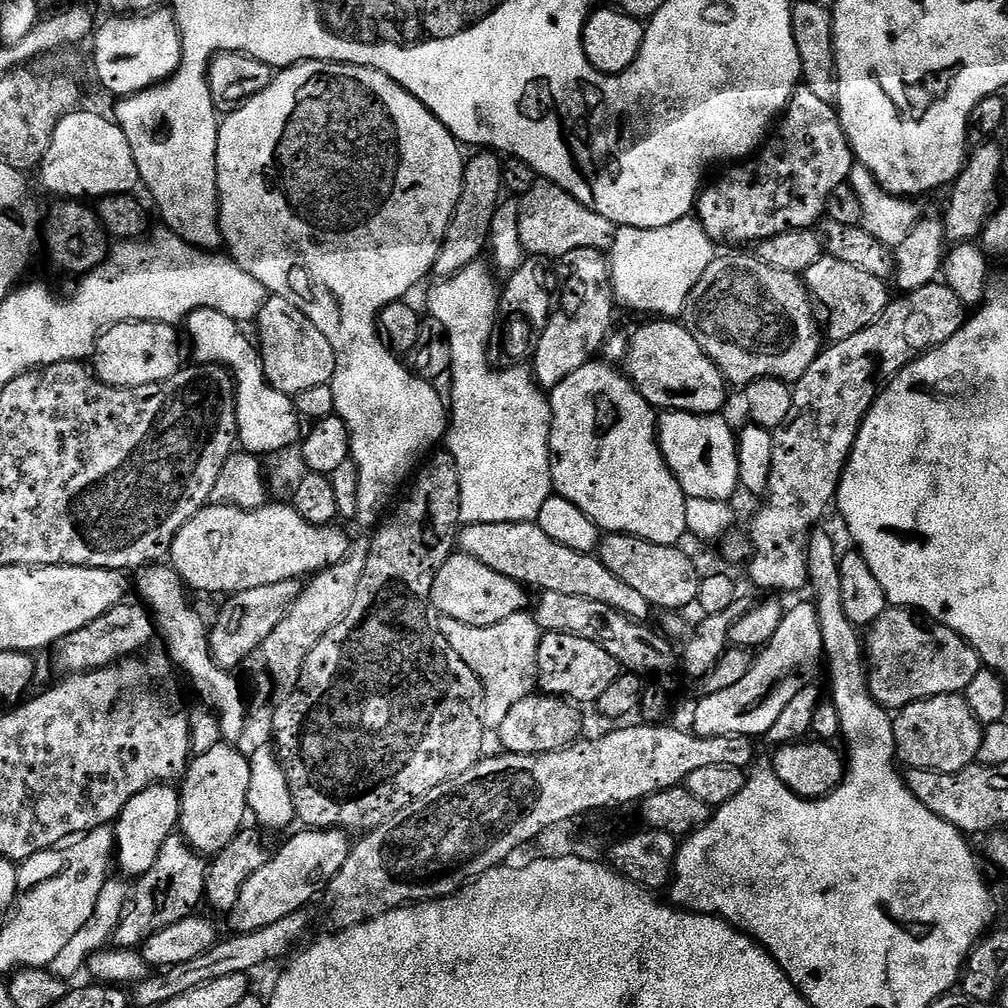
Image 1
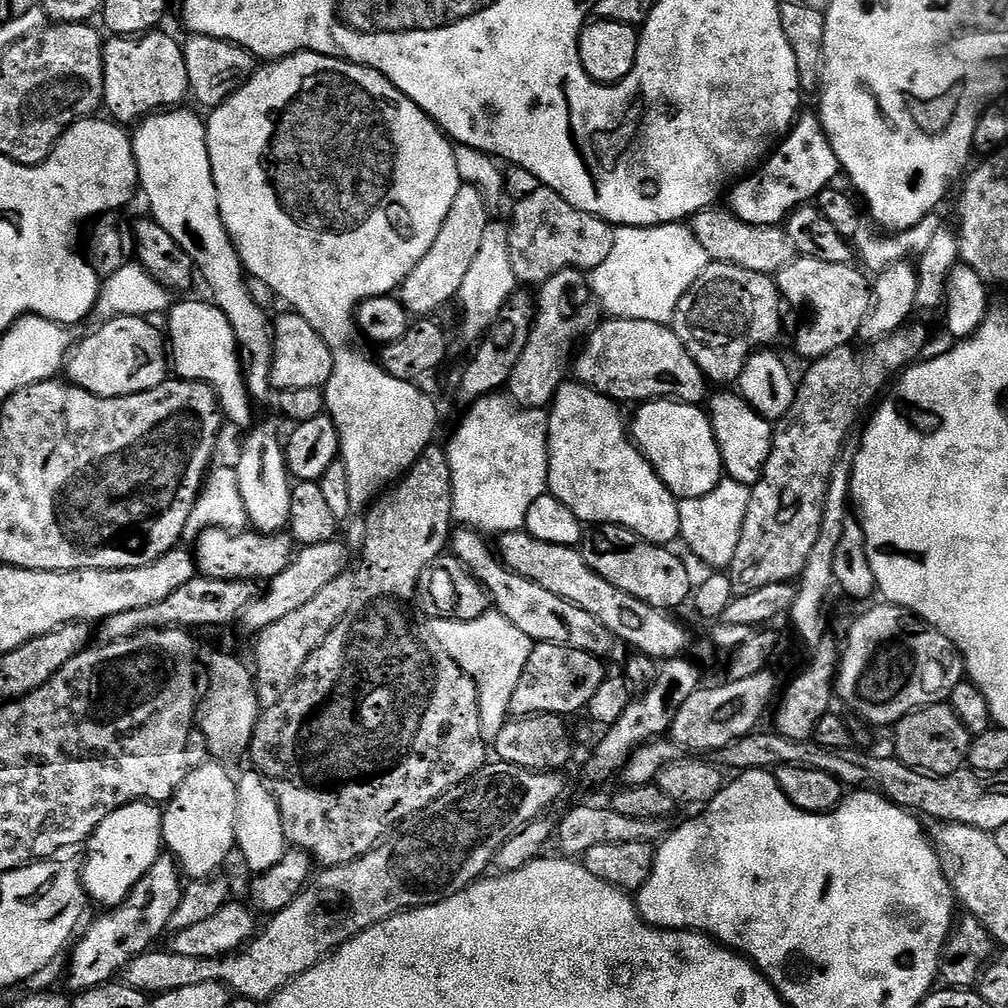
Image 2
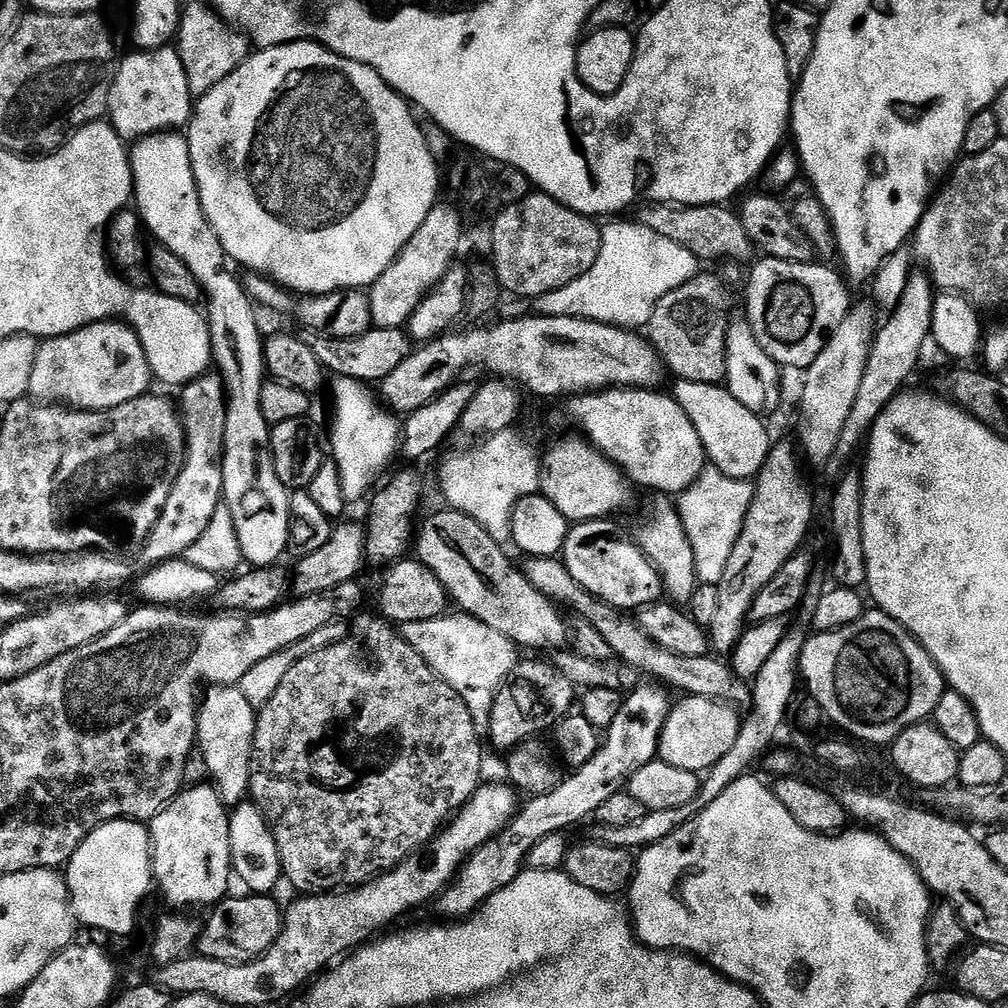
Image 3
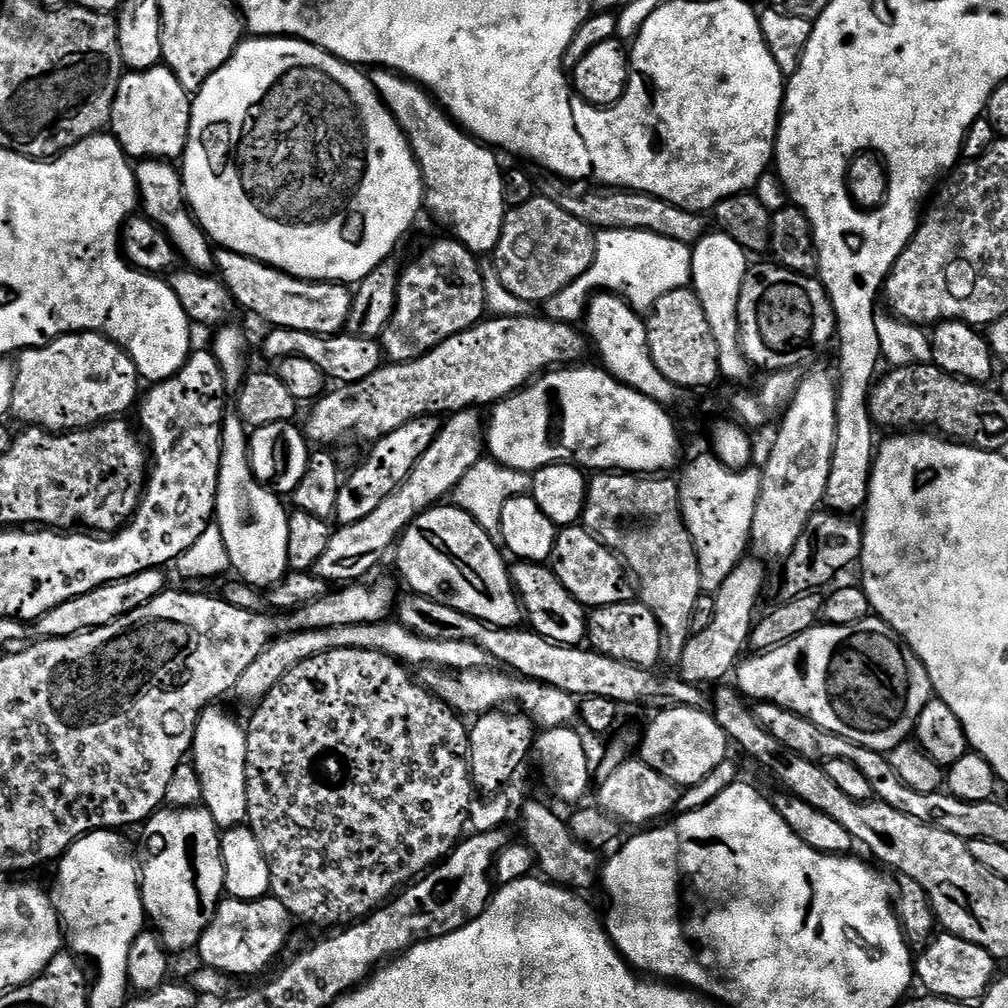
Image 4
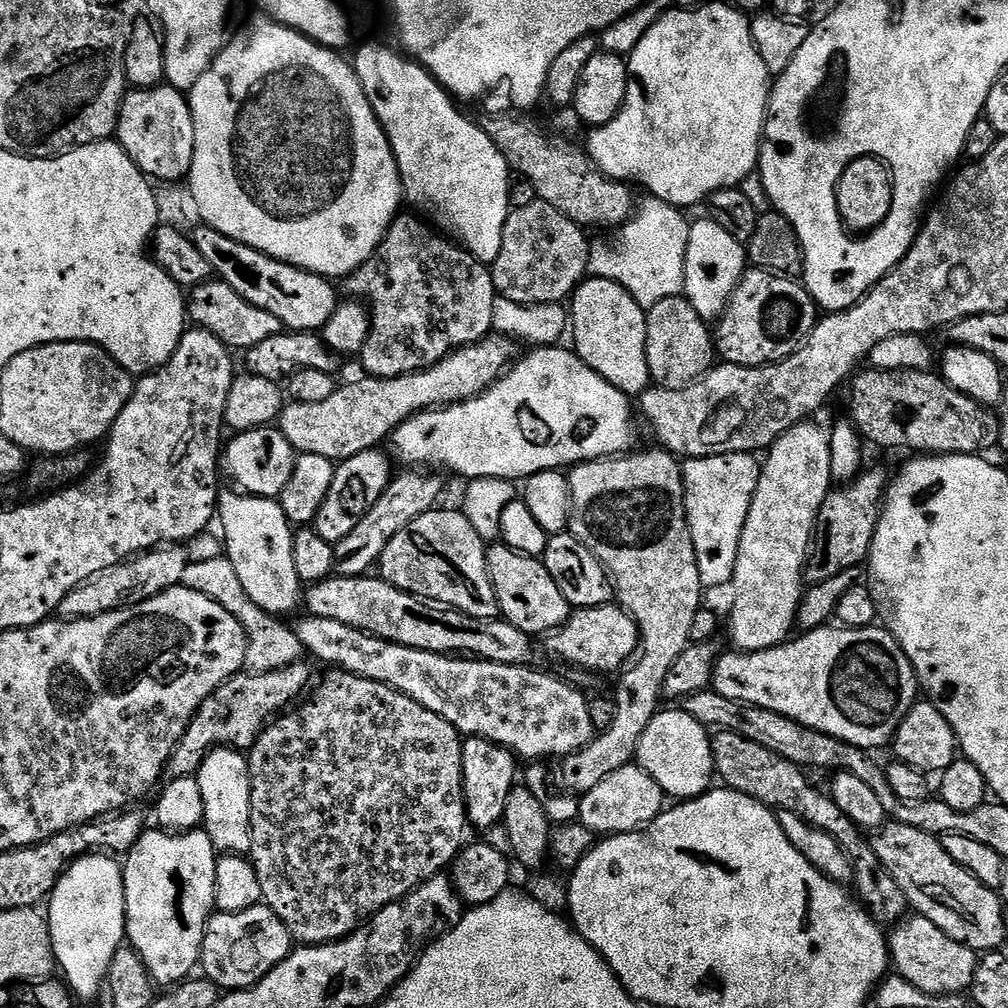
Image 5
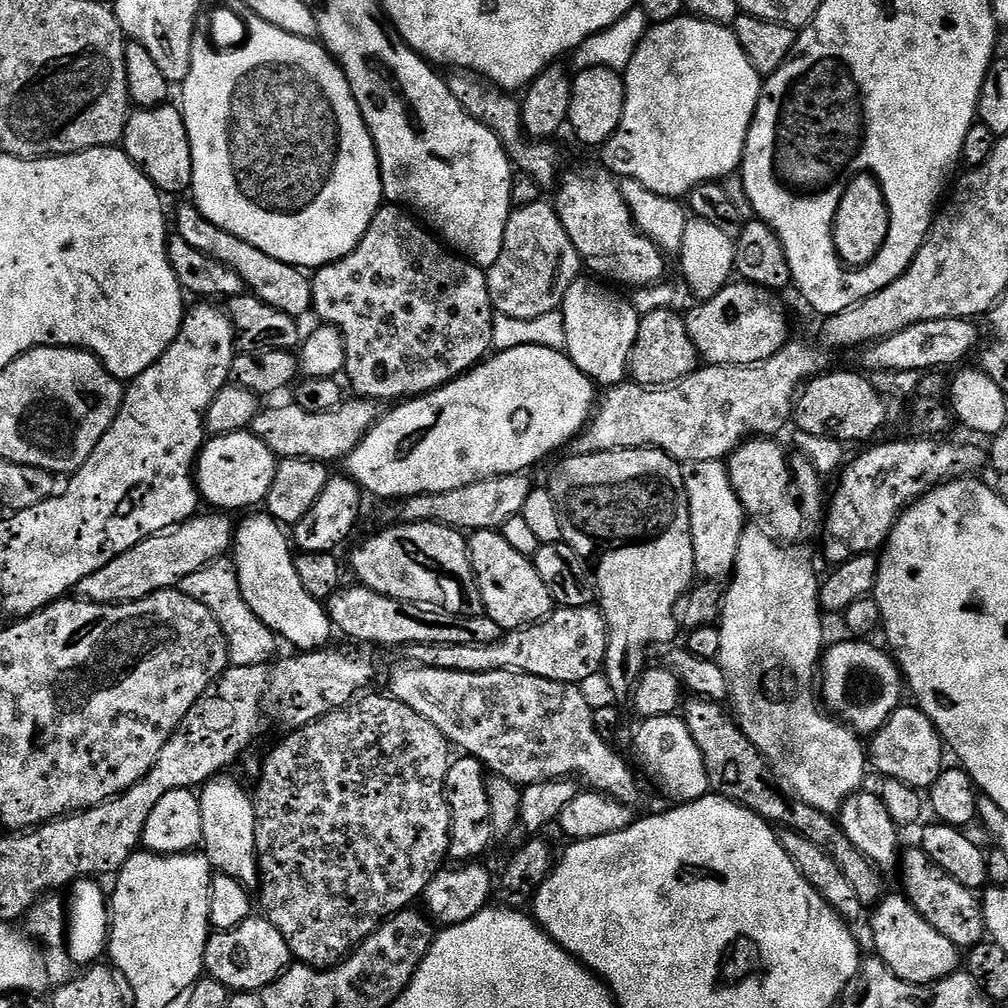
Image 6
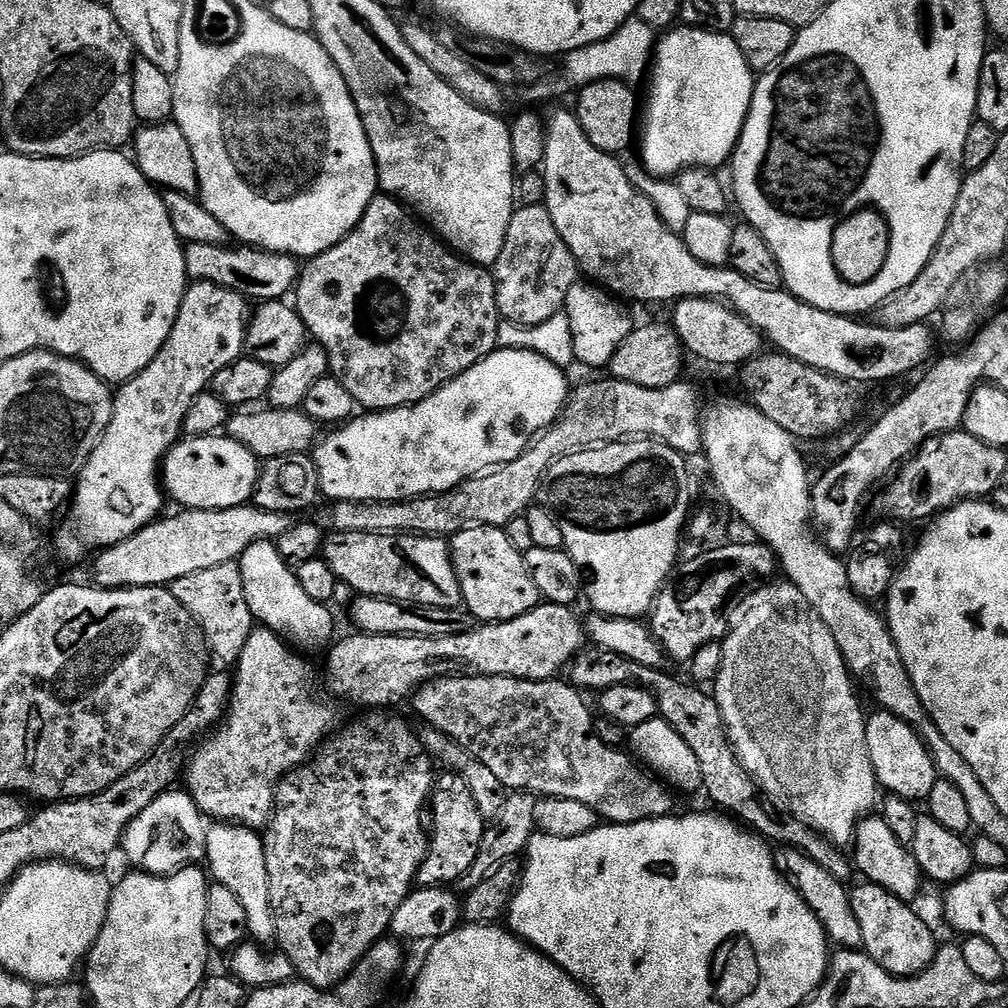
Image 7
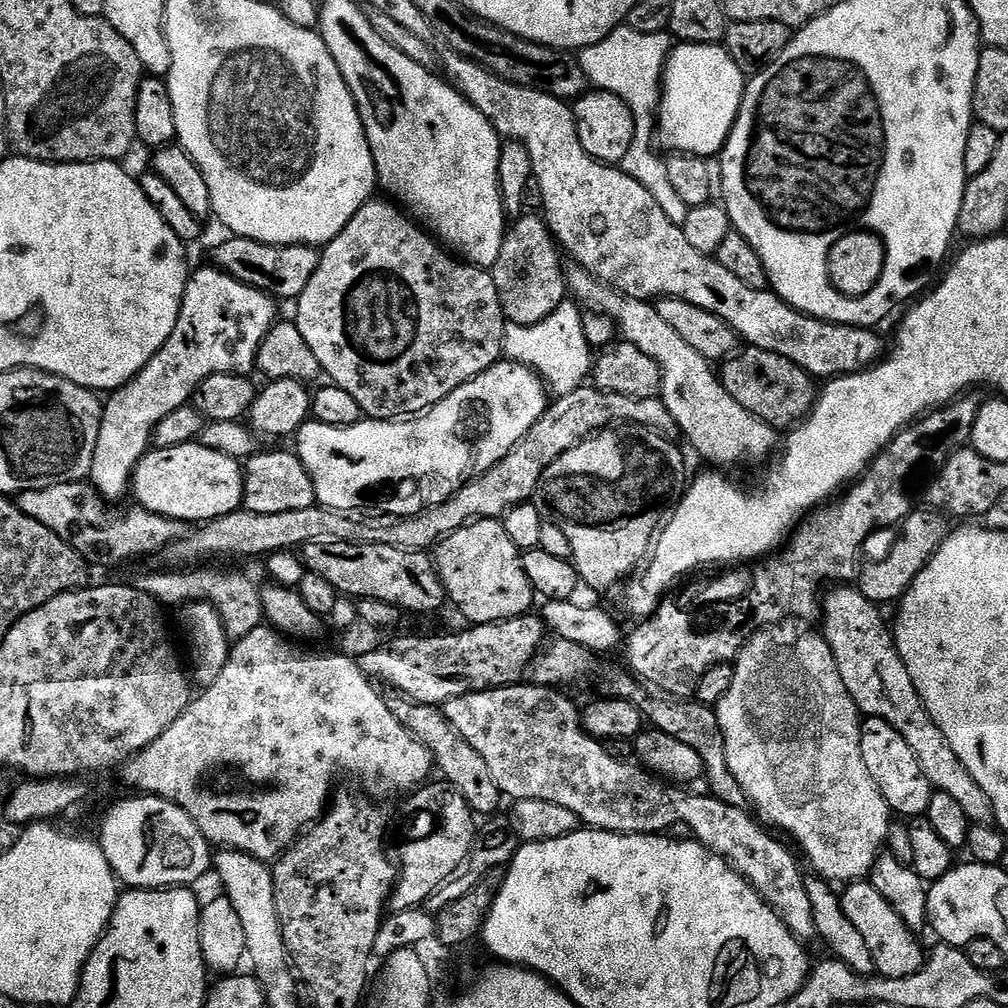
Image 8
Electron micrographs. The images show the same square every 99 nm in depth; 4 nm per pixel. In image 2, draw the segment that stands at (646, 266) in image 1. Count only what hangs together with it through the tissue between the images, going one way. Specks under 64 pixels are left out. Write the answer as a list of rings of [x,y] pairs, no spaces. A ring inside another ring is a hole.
[[[683,223],[660,224],[657,228],[620,226],[614,234],[610,258],[602,266],[591,269],[590,292],[609,317],[671,325],[676,303],[690,291],[709,263],[702,242]]]

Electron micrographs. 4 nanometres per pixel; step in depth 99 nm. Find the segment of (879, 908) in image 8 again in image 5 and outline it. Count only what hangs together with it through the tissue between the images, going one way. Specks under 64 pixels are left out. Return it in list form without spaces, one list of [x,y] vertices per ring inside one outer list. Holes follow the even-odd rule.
[[[919,914],[909,915],[891,929],[887,942],[895,975],[906,978],[910,986],[918,986],[918,990],[931,996],[955,996],[971,989],[978,953],[942,934],[942,930],[938,930],[930,918]]]

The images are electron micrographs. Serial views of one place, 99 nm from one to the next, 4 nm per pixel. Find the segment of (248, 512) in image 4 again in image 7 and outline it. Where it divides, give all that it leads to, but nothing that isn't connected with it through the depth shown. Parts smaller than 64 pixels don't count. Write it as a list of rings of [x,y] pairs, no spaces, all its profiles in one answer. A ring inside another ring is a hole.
[[[263,540],[250,546],[240,555],[238,563],[245,584],[246,602],[263,627],[281,638],[287,638],[297,649],[327,649],[333,643],[337,635],[333,609],[327,604],[314,602],[314,598],[302,590],[302,582],[298,582],[293,565],[286,563],[273,541]]]

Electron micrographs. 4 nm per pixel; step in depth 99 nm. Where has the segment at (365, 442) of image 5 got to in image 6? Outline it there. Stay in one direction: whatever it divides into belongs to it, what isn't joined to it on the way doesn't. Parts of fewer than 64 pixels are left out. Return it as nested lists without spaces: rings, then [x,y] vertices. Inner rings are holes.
[[[348,398],[334,410],[324,414],[310,414],[294,402],[281,408],[265,407],[254,417],[250,431],[259,440],[266,442],[277,458],[285,460],[319,460],[321,462],[343,461],[364,441],[366,434],[376,425],[377,405],[363,398]]]

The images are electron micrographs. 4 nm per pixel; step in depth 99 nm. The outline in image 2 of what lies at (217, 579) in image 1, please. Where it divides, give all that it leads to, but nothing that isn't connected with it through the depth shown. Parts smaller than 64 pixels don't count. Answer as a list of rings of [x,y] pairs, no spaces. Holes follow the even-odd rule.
[[[210,528],[194,544],[194,564],[203,575],[227,580],[267,582],[286,570],[294,555],[294,540],[288,534],[265,534],[255,530],[228,531]]]

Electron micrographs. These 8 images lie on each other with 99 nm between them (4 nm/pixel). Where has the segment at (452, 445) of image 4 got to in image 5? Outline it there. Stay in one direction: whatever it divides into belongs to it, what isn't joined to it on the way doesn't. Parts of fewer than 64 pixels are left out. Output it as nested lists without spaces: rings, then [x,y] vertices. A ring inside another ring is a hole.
[[[404,470],[404,473],[393,475],[392,480],[386,486],[382,498],[374,502],[374,506],[342,538],[342,542],[334,545],[334,572],[337,576],[363,576],[373,571],[374,565],[379,561],[382,550],[404,528],[410,526],[410,522],[417,520],[422,514],[433,511],[444,492],[444,484],[436,476],[424,470]],[[428,475],[428,476],[427,476]]]

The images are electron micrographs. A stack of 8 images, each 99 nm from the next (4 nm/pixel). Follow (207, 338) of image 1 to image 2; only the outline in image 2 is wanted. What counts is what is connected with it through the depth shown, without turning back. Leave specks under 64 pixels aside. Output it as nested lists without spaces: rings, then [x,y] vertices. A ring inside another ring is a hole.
[[[184,300],[181,304],[171,305],[166,319],[168,319],[166,336],[170,341],[170,364],[175,375],[182,380],[201,380],[204,384],[212,385],[216,389],[216,395],[220,397],[220,406],[225,417],[231,423],[233,420],[240,428],[251,429],[254,424],[252,421],[254,401],[248,390],[245,373],[242,371],[242,349],[236,342],[236,335],[226,314],[222,314],[222,310],[211,302],[203,304],[200,300]]]

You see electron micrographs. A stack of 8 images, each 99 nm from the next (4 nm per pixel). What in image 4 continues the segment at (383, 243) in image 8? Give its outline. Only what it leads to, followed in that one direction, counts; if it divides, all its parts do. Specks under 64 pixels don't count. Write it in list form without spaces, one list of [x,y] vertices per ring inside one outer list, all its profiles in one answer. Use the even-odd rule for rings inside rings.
[[[455,238],[436,240],[416,256],[413,264],[403,265],[400,285],[396,291],[396,308],[382,333],[382,352],[389,361],[401,364],[426,354],[454,334],[473,328],[486,316],[486,290],[484,275],[477,253]]]

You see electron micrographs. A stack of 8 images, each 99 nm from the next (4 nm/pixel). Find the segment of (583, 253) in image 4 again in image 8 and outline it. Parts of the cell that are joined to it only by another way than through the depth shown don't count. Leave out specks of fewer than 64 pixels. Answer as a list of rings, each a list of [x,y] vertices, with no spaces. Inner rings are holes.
[[[521,215],[513,224],[516,225],[513,228],[511,225],[504,233],[498,262],[492,264],[490,271],[494,278],[494,286],[498,290],[498,298],[502,302],[505,321],[518,326],[534,326],[542,322],[542,318],[554,314],[554,310],[558,310],[558,306],[566,298],[566,268],[565,265],[560,265],[562,252],[557,245],[556,237],[552,234],[552,229],[539,215]]]

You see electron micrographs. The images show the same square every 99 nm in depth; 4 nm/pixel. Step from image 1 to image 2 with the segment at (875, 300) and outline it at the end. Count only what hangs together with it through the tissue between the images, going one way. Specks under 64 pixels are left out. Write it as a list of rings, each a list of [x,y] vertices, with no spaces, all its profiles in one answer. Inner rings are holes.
[[[797,258],[778,273],[783,303],[800,315],[804,332],[796,336],[796,348],[811,362],[839,348],[847,348],[860,334],[860,327],[872,310],[872,288],[867,275],[852,264],[831,264],[819,258]]]

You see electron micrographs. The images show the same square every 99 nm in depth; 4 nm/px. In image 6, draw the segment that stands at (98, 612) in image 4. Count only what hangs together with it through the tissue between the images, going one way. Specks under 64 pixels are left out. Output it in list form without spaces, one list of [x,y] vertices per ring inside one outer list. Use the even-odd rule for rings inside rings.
[[[197,514],[184,524],[169,528],[167,532],[159,532],[126,550],[126,554],[118,554],[102,570],[94,570],[90,578],[82,578],[74,589],[75,595],[82,600],[95,604],[129,604],[131,600],[141,600],[153,596],[155,592],[172,590],[187,575],[200,571],[209,563],[221,559],[224,552],[234,544],[234,520],[231,515]]]

